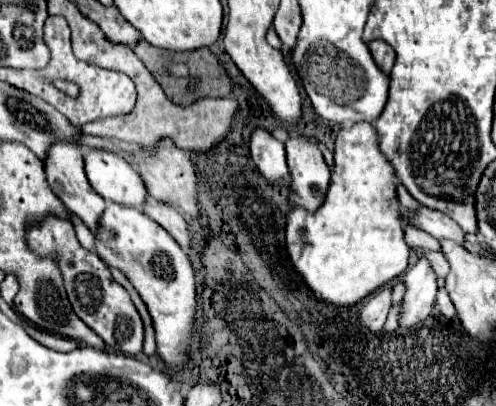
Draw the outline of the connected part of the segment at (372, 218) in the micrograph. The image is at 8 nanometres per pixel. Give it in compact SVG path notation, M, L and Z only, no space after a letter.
M358 122L350 128L342 128L336 136L334 160L336 166L332 170L332 180L324 204L316 212L294 208L288 214L286 244L294 268L304 278L304 282L316 298L332 302L336 306L354 306L364 296L388 284L408 268L410 248L404 240L400 202L396 196L396 188L400 182L396 178L392 164L378 148L378 134L374 124Z

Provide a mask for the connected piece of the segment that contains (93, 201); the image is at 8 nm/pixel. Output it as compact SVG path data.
M85 135L82 140L78 140L76 144L70 144L70 142L58 142L50 148L48 152L48 158L44 162L44 170L46 170L46 176L48 176L48 184L52 188L52 192L56 192L60 196L60 200L64 202L64 206L76 214L88 228L90 232L96 232L98 230L98 222L106 210L106 200L100 198L90 182L86 180L86 174L84 174L84 156L88 150L92 148L104 149L111 152L120 151L120 147L112 140L104 140L100 137L91 135Z

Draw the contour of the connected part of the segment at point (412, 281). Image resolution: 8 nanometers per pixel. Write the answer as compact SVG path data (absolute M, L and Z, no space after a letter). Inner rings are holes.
M424 256L416 262L416 266L412 266L404 274L404 282L406 282L406 294L400 326L410 328L420 320L428 318L436 300L438 286L436 286L436 274Z

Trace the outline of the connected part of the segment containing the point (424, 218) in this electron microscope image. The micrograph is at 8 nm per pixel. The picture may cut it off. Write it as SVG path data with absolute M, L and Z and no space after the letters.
M420 206L420 210L416 212L414 224L416 224L420 230L432 234L432 236L438 238L438 240L448 238L448 240L454 240L454 242L458 242L458 244L464 244L466 232L464 232L456 222L452 222L452 218L448 218L446 214L440 214L440 212L436 212L436 210L430 210L430 208L426 208L426 206Z

